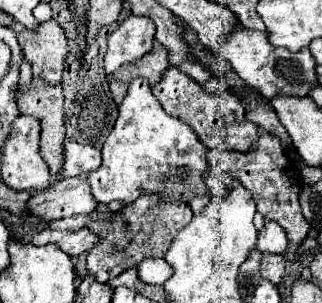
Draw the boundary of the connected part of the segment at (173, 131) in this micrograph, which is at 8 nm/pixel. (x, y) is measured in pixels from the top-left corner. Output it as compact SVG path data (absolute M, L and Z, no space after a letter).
M134 79L124 101L118 107L118 119L114 129L104 141L102 147L102 165L96 171L88 173L88 183L92 187L92 195L98 203L110 203L110 201L122 201L124 205L134 203L140 195L154 193L162 201L168 203L184 203L188 205L196 195L206 195L208 187L204 183L204 171L210 169L208 165L208 149L206 145L196 137L192 127L188 127L184 121L174 119L164 111L160 101L152 95L152 87L146 79Z

